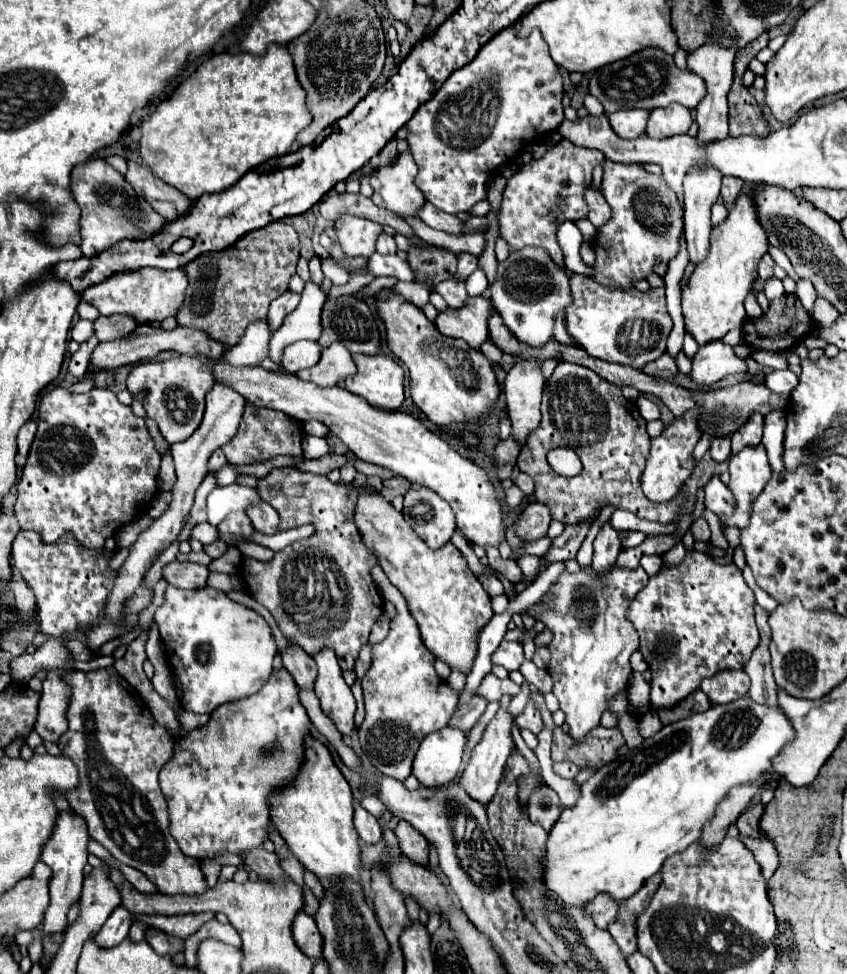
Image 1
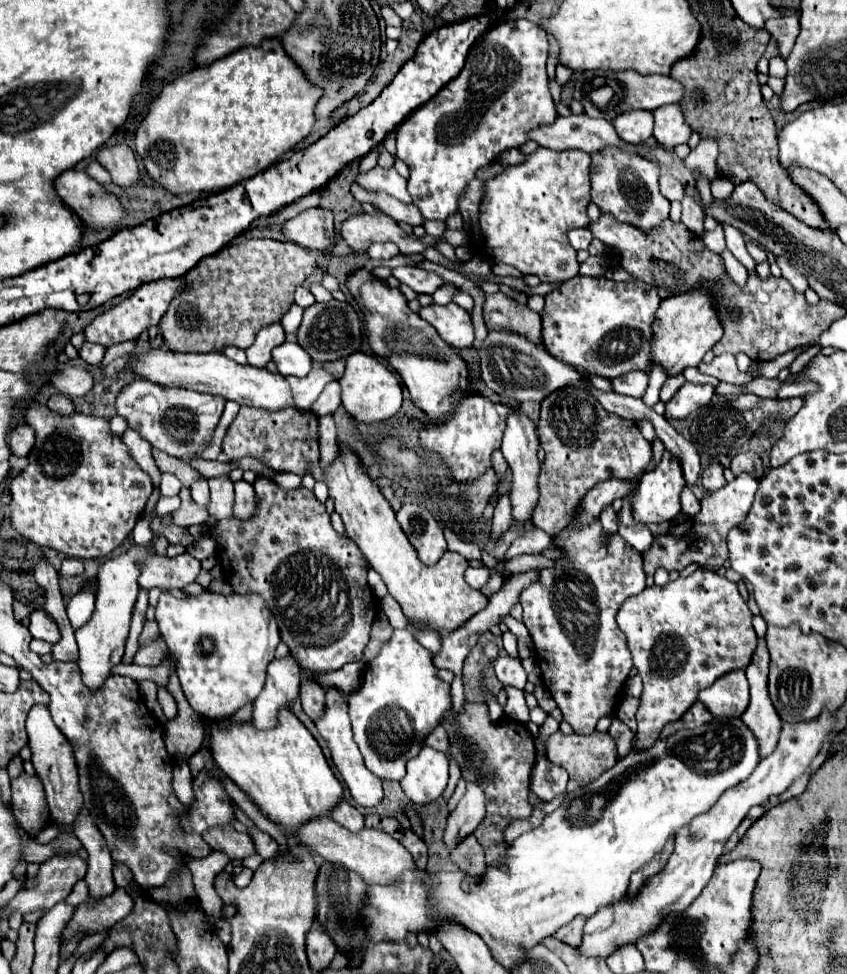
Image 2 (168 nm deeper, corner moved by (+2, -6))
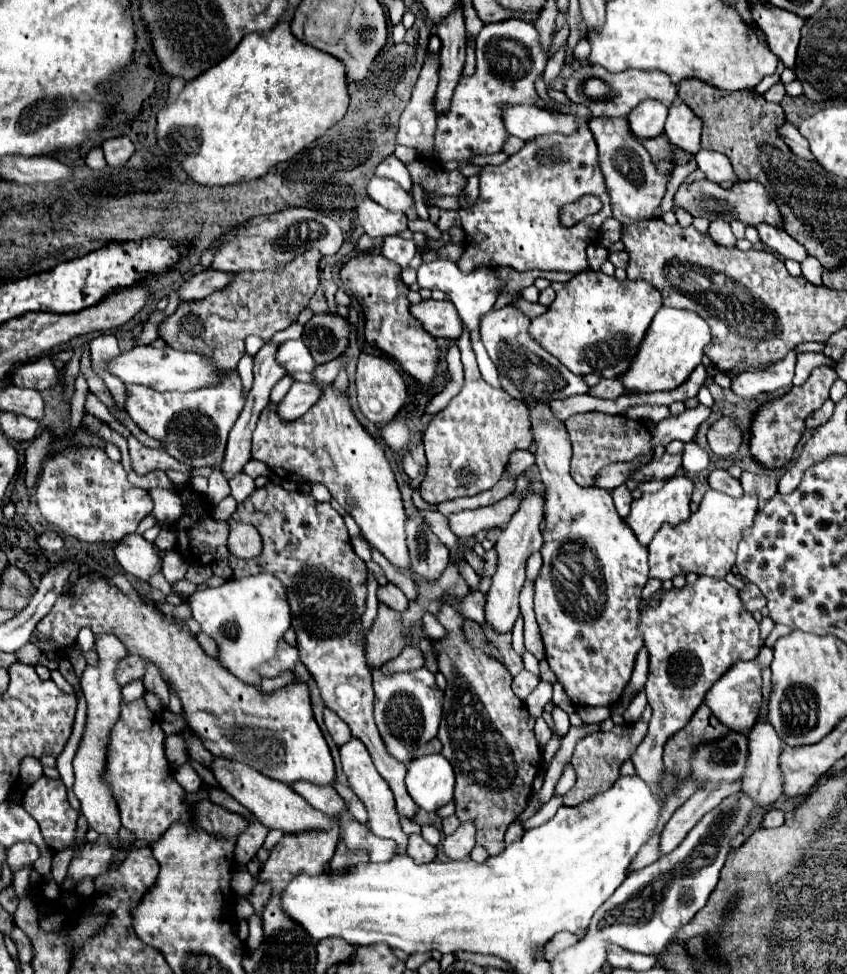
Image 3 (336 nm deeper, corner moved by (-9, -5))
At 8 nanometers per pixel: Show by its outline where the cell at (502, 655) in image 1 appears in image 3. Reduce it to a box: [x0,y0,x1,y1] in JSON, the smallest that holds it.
[513,670,539,700]

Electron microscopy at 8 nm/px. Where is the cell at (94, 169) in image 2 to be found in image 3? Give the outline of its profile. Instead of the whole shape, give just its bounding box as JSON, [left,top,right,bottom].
[85,148,107,170]

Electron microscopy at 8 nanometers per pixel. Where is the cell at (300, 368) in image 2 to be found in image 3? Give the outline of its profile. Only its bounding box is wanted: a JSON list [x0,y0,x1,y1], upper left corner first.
[277,340,317,372]

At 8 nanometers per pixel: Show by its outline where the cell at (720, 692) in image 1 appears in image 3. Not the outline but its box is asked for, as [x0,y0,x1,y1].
[705,646,773,730]

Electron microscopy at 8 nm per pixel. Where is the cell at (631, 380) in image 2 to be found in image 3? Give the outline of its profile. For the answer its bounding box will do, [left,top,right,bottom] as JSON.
[591,378,627,400]

